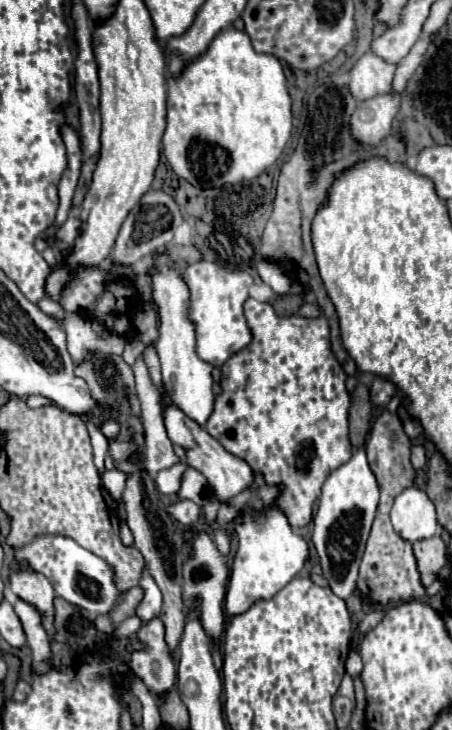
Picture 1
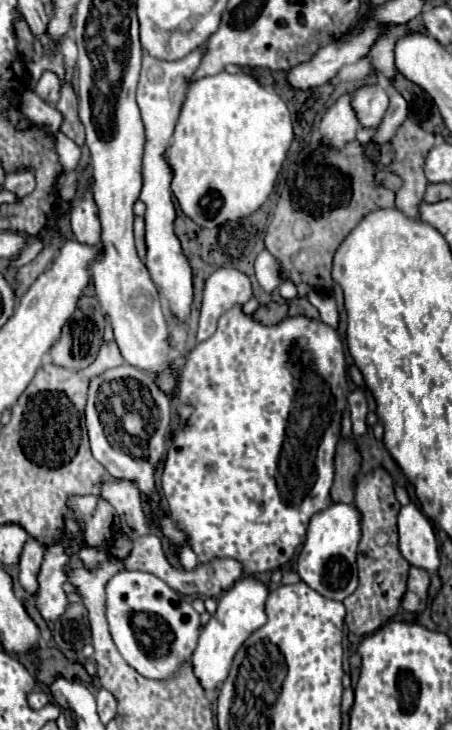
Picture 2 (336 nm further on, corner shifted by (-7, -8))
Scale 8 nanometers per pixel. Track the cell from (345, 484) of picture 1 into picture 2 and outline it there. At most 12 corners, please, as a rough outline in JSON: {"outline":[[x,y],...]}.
{"outline":[[350,504],[312,516],[298,576],[344,600],[356,576],[360,512]]}

